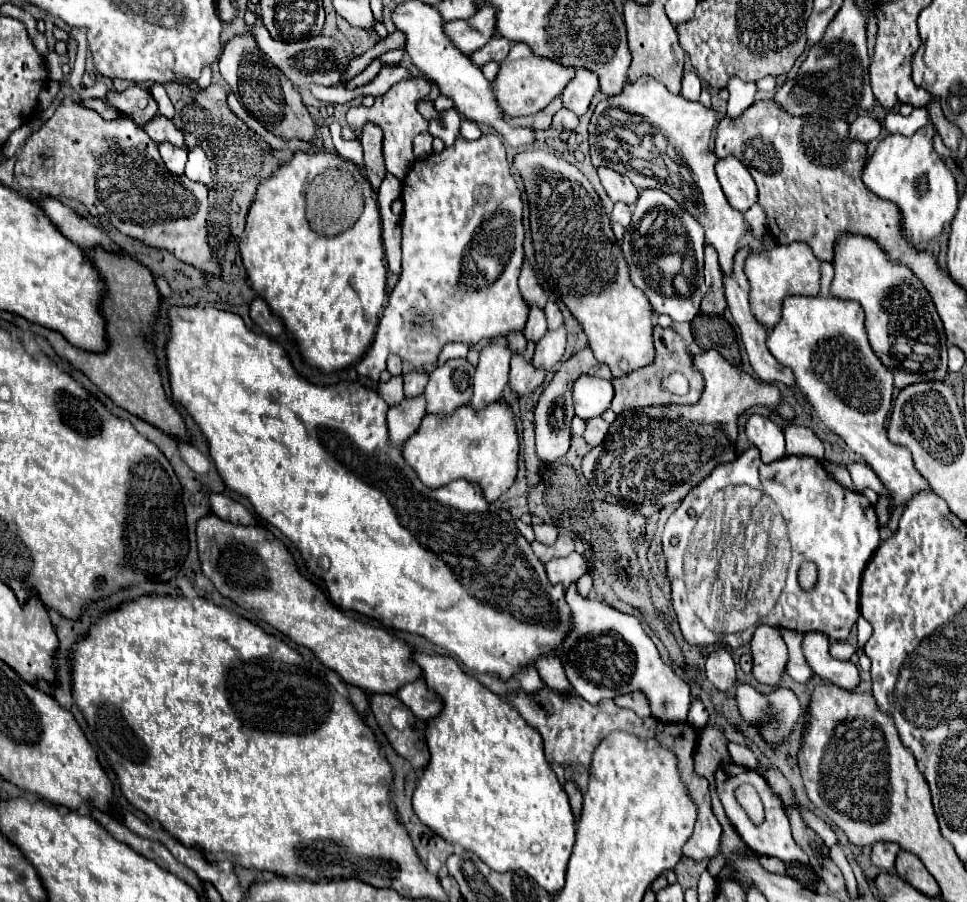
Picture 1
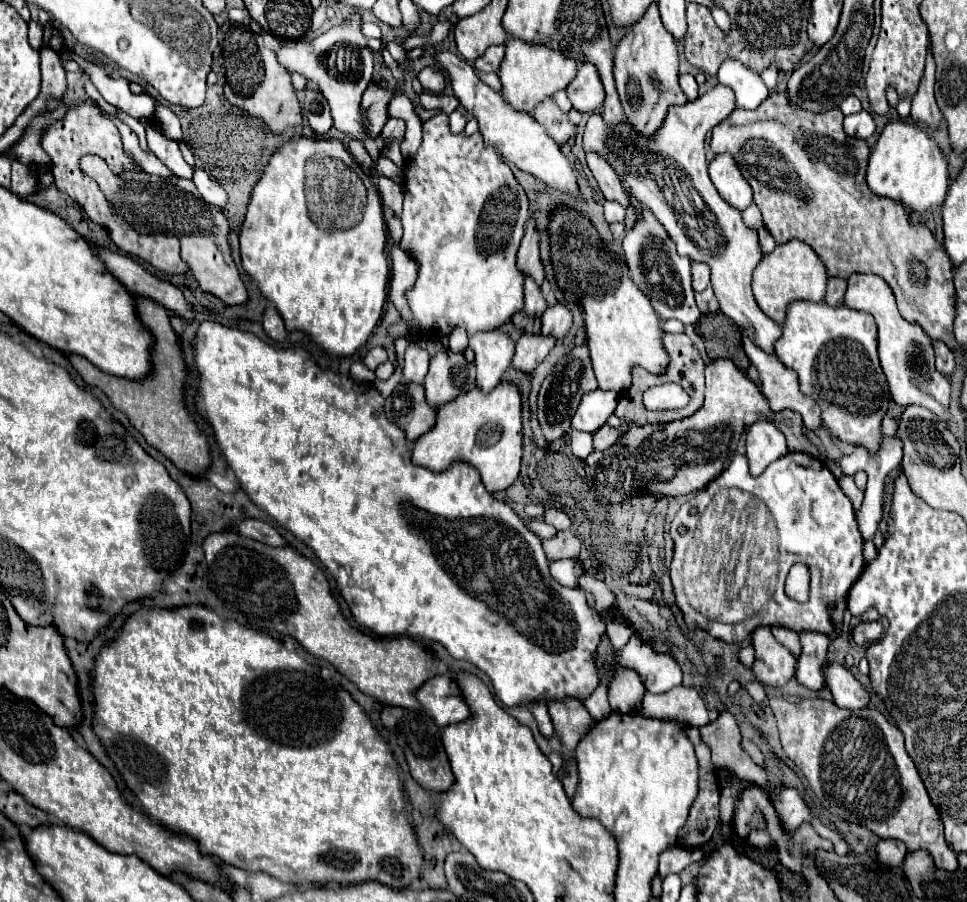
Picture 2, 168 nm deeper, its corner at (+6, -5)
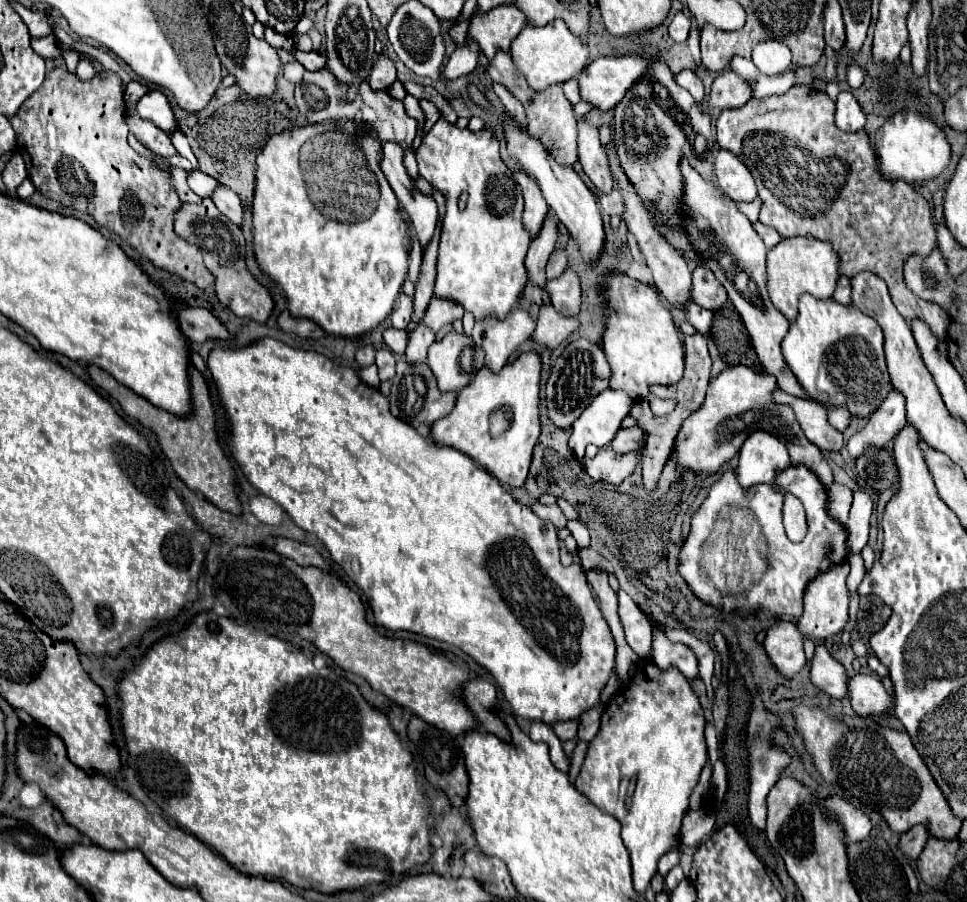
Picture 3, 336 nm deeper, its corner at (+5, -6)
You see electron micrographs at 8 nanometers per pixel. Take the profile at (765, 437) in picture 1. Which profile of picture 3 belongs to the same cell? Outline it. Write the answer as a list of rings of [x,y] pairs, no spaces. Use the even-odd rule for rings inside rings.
[[[753,431],[741,451],[739,451],[739,467],[737,477],[739,483],[747,489],[759,483],[773,483],[775,475],[789,467],[789,453],[783,441],[767,431]]]

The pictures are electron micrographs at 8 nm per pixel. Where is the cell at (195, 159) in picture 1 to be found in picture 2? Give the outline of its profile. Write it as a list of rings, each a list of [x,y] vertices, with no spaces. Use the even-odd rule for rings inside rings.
[[[194,168],[194,178],[192,178],[192,180],[194,180],[198,192],[202,194],[202,198],[204,198],[206,202],[210,202],[210,204],[214,204],[214,206],[220,206],[220,208],[224,208],[224,206],[228,204],[228,194],[226,194],[226,190],[224,190],[218,182],[214,182],[204,170]]]

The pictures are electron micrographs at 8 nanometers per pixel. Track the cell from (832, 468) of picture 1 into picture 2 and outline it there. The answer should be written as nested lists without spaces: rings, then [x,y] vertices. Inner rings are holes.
[[[844,476],[844,478],[840,480],[840,488],[842,488],[842,492],[850,498],[850,502],[852,502],[854,510],[858,512],[858,510],[860,510],[860,504],[862,504],[864,490],[860,490],[860,488],[854,484],[854,480],[852,480],[850,476]]]

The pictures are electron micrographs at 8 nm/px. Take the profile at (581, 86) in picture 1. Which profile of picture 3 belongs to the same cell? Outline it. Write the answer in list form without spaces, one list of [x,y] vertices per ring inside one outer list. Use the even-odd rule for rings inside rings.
[[[639,55],[599,57],[579,75],[581,99],[601,111],[613,109],[627,89],[647,71],[647,59]]]

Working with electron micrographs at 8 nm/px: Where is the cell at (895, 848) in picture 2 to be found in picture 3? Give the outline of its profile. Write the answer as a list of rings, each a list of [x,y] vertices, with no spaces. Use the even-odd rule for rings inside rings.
[[[915,827],[915,829],[907,831],[907,833],[903,833],[899,837],[899,849],[901,849],[901,853],[907,855],[909,859],[917,859],[919,853],[923,851],[923,845],[925,845],[927,837],[929,837],[929,833],[923,827]]]

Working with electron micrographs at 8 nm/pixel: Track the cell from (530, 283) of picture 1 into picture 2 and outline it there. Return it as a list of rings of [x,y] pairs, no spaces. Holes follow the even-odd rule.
[[[528,218],[526,228],[524,228],[524,238],[518,250],[518,266],[524,274],[532,276],[538,284],[542,284],[544,280],[544,266],[542,266],[542,258],[540,258],[540,236],[538,236],[538,228],[536,228],[536,220]]]

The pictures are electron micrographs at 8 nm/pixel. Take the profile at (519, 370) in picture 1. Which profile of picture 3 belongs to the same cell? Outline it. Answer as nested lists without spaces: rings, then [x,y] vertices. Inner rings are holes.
[[[543,305],[537,317],[537,327],[531,335],[531,339],[537,345],[543,345],[547,349],[557,349],[561,345],[561,341],[565,341],[575,329],[577,329],[577,319],[565,319],[559,313],[555,313],[555,309],[551,305]]]

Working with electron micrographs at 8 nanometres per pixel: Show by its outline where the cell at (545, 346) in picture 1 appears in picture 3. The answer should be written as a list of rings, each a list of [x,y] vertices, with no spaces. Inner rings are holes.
[[[565,269],[559,279],[553,279],[545,285],[551,305],[557,313],[563,317],[575,317],[579,313],[581,305],[581,289],[579,289],[579,277],[571,269]]]

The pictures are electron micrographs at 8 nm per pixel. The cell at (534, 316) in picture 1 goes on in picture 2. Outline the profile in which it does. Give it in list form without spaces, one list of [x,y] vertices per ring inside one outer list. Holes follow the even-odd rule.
[[[526,276],[526,284],[524,284],[524,310],[530,316],[540,316],[546,310],[546,300],[542,298],[540,286]]]

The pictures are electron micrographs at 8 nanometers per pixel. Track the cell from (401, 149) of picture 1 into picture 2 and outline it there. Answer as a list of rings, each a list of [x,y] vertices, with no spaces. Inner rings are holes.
[[[428,66],[418,74],[418,80],[430,92],[442,92],[446,88],[446,76],[438,66]]]

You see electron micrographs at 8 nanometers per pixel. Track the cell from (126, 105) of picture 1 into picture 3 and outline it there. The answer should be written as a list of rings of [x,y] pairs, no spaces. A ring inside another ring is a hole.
[[[131,81],[127,87],[125,87],[125,103],[127,105],[135,105],[143,95],[147,93],[147,87],[137,83],[137,81]]]

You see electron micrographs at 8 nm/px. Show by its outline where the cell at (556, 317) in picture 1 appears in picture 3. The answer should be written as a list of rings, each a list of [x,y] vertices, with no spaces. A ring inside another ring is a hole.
[[[555,249],[547,261],[547,279],[557,279],[559,273],[563,273],[565,269],[565,263],[567,263],[567,255],[563,249]]]

